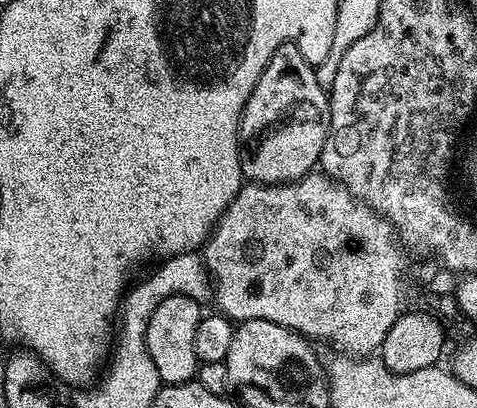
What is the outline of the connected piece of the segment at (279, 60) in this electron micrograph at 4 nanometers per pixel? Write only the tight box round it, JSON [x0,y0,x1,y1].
[240,44,328,184]

